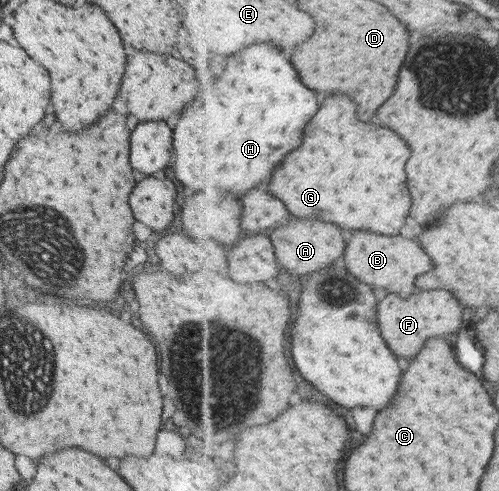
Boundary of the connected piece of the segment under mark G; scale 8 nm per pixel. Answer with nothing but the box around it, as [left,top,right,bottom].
[272,96,412,236]

